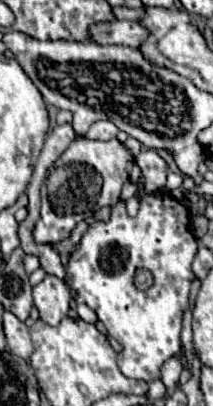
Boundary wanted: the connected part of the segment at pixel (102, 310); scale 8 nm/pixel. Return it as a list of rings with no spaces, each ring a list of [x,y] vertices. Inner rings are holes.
[[[169,192],[141,194],[139,214],[135,218],[127,216],[125,202],[119,200],[107,222],[93,222],[83,234],[79,246],[71,252],[65,264],[65,284],[75,292],[77,304],[87,304],[99,320],[103,322],[109,336],[115,336],[123,344],[123,352],[117,356],[119,370],[127,378],[151,382],[159,378],[161,364],[181,352],[181,324],[183,312],[189,302],[191,282],[193,282],[193,258],[197,254],[197,238],[191,232],[191,214],[185,204],[175,200]],[[147,266],[155,274],[155,284],[149,290],[137,290],[133,284],[133,272]]]

